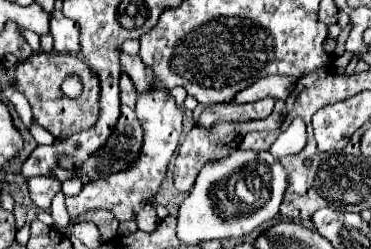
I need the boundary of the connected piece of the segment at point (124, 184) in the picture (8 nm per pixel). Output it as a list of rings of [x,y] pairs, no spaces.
[[[154,84],[146,92],[138,94],[136,114],[144,128],[144,146],[140,152],[140,160],[134,162],[124,172],[112,174],[98,182],[88,182],[82,188],[82,192],[78,192],[78,196],[66,198],[66,210],[68,210],[70,218],[76,218],[94,208],[104,208],[104,210],[110,210],[120,222],[124,222],[124,220],[134,218],[142,210],[144,200],[150,200],[156,196],[158,186],[162,184],[162,180],[166,176],[168,162],[170,162],[170,158],[178,146],[180,134],[182,134],[182,110],[164,86]]]

